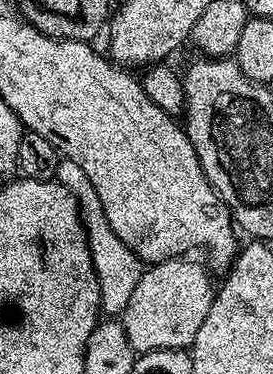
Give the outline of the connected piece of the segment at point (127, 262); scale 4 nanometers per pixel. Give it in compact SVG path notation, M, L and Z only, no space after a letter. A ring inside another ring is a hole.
M65 158L59 159L58 175L59 184L63 184L78 200L78 207L82 209L82 222L86 226L90 238L90 253L96 270L96 278L100 282L102 295L101 311L106 314L120 314L128 306L128 298L132 298L132 290L136 290L136 282L140 282L144 271L143 261L139 260L136 253L128 250L120 238L116 238L116 230L108 226L108 218L104 214L104 206L96 195L92 182L88 182L88 174L84 169L76 166L76 162Z

